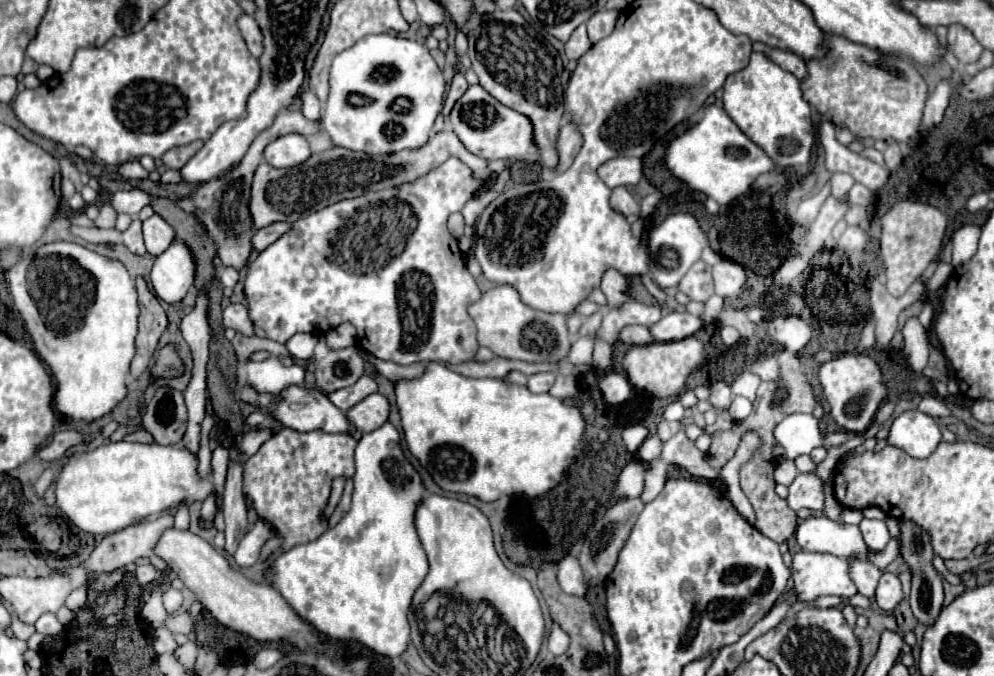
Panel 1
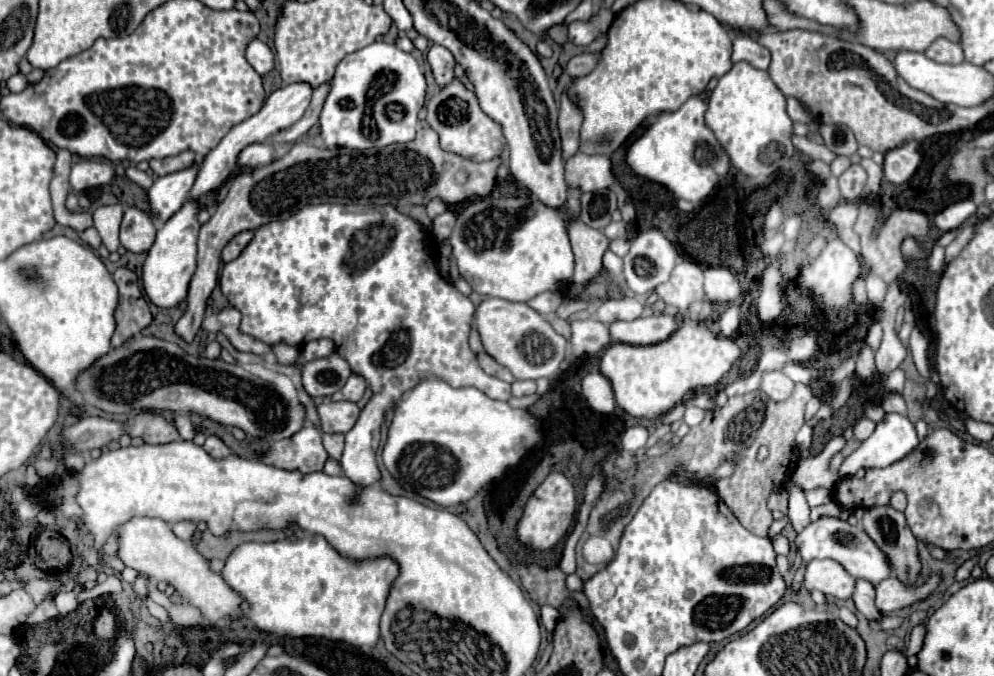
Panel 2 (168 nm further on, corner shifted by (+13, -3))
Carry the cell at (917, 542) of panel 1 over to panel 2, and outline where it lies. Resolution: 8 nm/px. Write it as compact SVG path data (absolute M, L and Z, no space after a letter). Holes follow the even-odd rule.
M892 505L870 507L870 509L864 509L862 527L874 539L874 543L878 543L878 547L882 547L882 551L886 551L886 555L890 555L890 563L894 563L894 575L898 579L902 579L906 585L916 585L920 561L918 561L918 551L916 551L916 539L914 539L912 531L908 529L904 513L896 511Z

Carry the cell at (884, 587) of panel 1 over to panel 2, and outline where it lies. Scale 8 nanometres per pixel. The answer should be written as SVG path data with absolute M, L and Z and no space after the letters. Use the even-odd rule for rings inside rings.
M938 573L930 575L924 583L918 583L916 587L904 585L898 577L884 579L876 587L876 607L884 615L892 615L892 613L896 613L900 609L910 607L916 601L926 599L940 583L942 583L942 575L938 575Z

